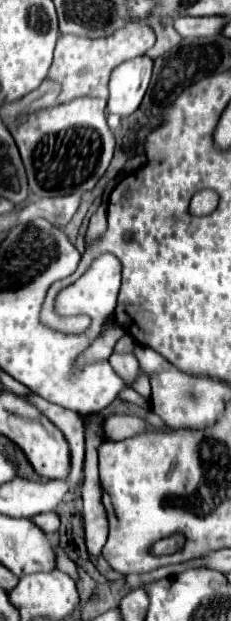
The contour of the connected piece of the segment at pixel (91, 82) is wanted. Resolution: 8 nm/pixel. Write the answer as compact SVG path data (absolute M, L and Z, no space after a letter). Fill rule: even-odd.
M129 23L127 27L115 31L109 37L101 37L101 39L61 35L57 41L57 47L55 47L53 65L49 69L49 77L63 85L59 103L89 95L89 91L97 89L99 85L107 85L109 75L117 65L121 65L129 59L135 59L139 55L145 55L153 45L155 45L155 33L151 31L151 27L139 25L139 23Z

